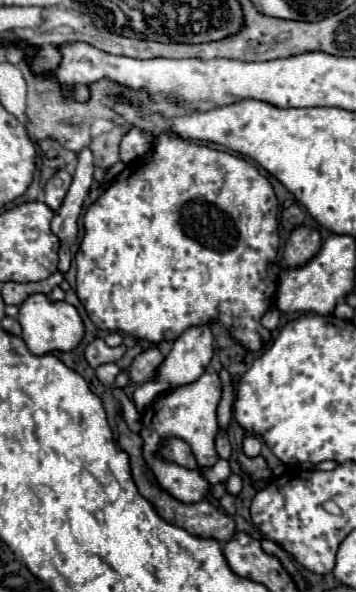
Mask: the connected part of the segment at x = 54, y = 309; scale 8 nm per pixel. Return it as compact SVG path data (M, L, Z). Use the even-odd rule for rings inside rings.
M34 293L20 305L18 323L22 327L22 339L26 341L26 347L32 355L44 355L50 351L72 351L84 337L84 323L78 315L78 309L74 305L68 305L66 301L52 301L44 293Z

